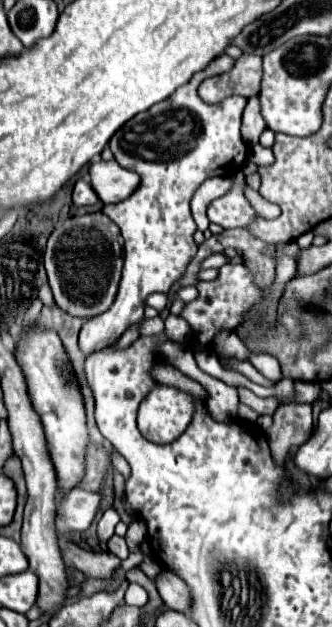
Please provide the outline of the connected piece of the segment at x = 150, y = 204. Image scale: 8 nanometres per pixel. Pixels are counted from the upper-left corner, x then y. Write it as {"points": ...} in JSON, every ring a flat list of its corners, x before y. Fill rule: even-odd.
{"points":[[227,54,215,58,207,70,197,72,185,86,181,86,175,94,171,94,171,98,151,106,147,112,137,114,135,118,131,118,131,122,125,122,121,126,119,132,115,132,111,136,109,148,115,156,115,160,123,166,129,168,133,172,137,172,141,176,141,186,123,202,119,204,107,204,103,208,103,212,119,226,121,236,125,240,123,248,125,248,125,266,123,266,123,276,121,276,121,286,117,292,115,302,111,304,111,308,91,320,87,320,81,328,79,334,79,346,85,354,91,354,93,350,105,348,113,342,119,340,119,336,137,320,143,318,143,308,145,308,145,300,149,294,153,292,169,292,169,288,173,286,173,282,177,282,189,262,193,260,193,256,197,254,197,244,193,240,193,232,197,230,197,224,191,216,191,208,189,208,189,200,193,196,193,192,207,180,213,176,231,176,231,172,241,170,241,166,247,160,247,144,241,138,241,114,243,108,247,104,247,98,243,96,229,96,219,104,205,104,199,94,197,94,197,86,215,74,227,72,231,70,231,66,235,64,235,60]]}

